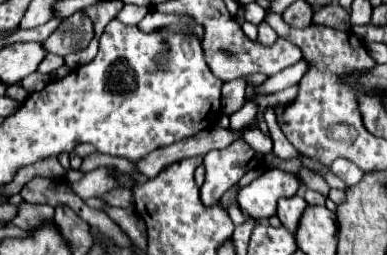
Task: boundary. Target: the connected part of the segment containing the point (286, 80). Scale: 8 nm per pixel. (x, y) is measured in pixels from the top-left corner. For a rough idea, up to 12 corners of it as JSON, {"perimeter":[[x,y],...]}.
{"perimeter":[[305,59],[257,85],[259,95],[271,95],[299,83],[307,71]]}

